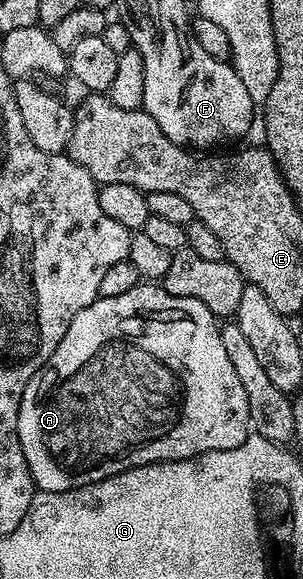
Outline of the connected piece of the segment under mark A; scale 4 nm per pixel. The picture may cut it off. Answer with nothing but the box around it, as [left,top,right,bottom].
[18,282,251,492]

